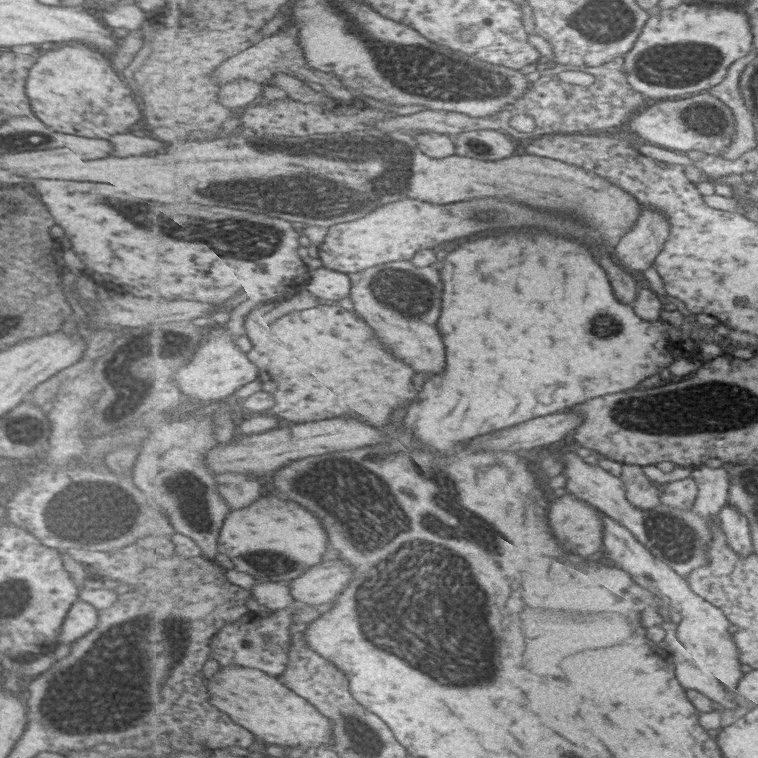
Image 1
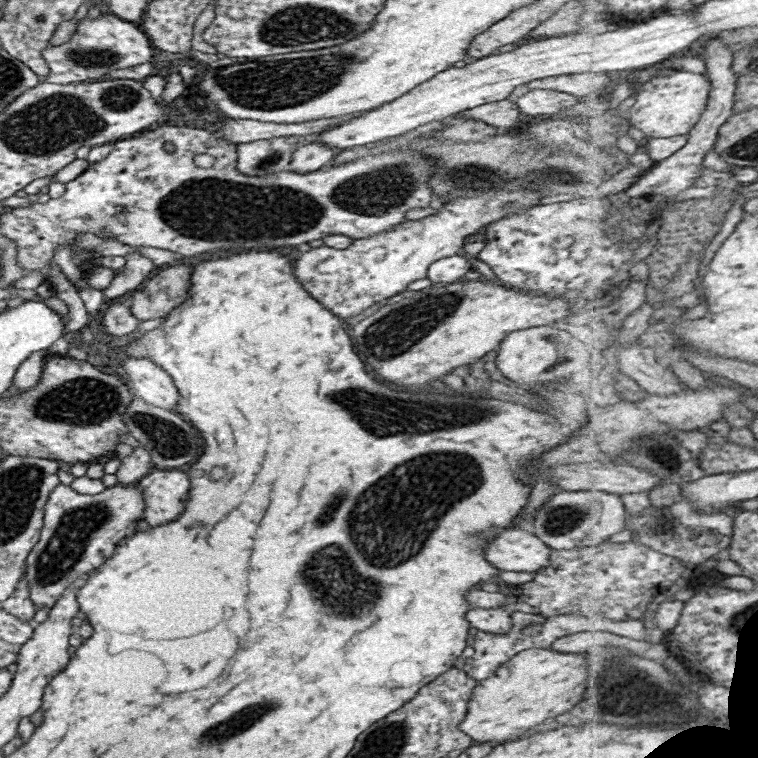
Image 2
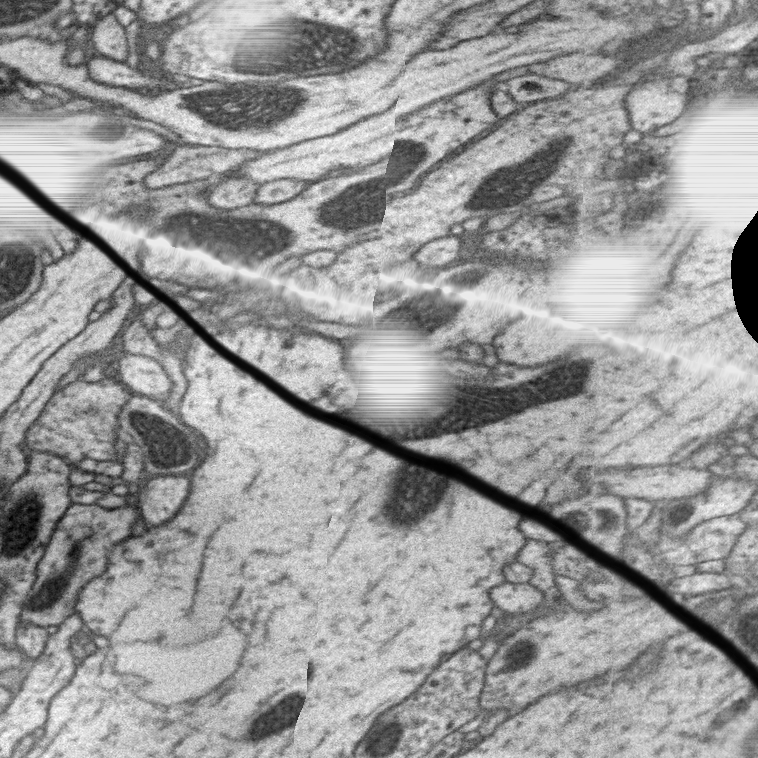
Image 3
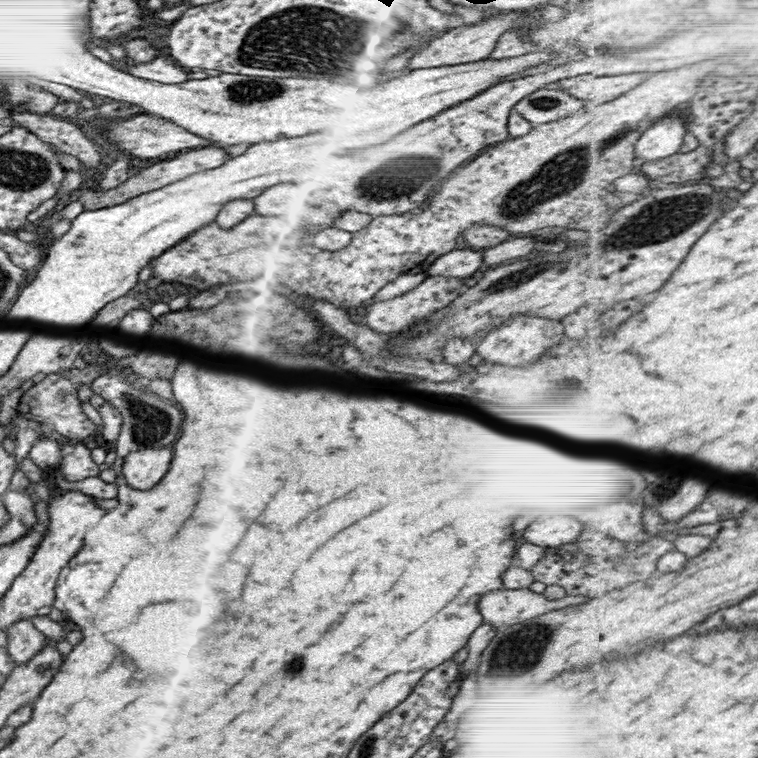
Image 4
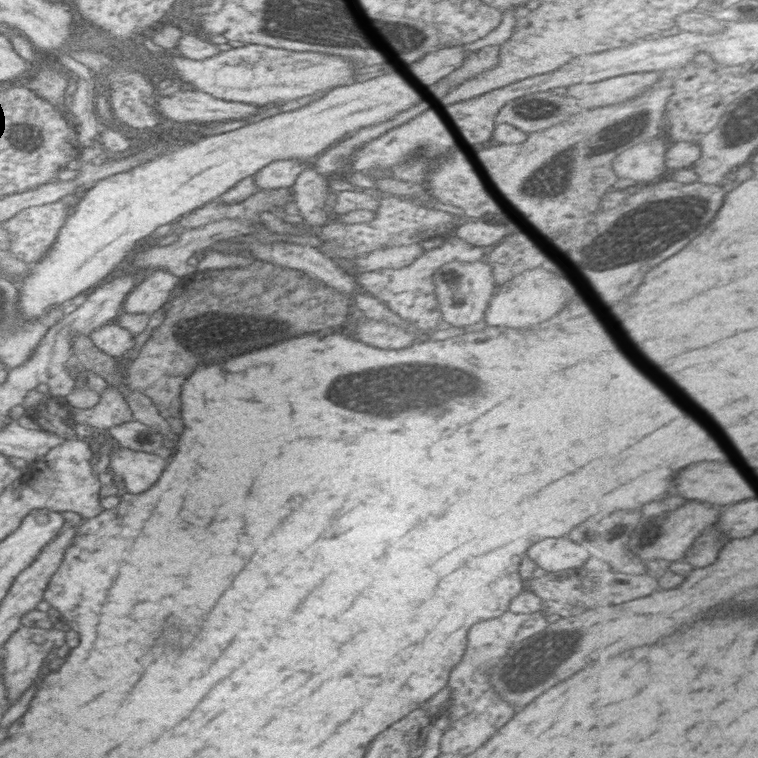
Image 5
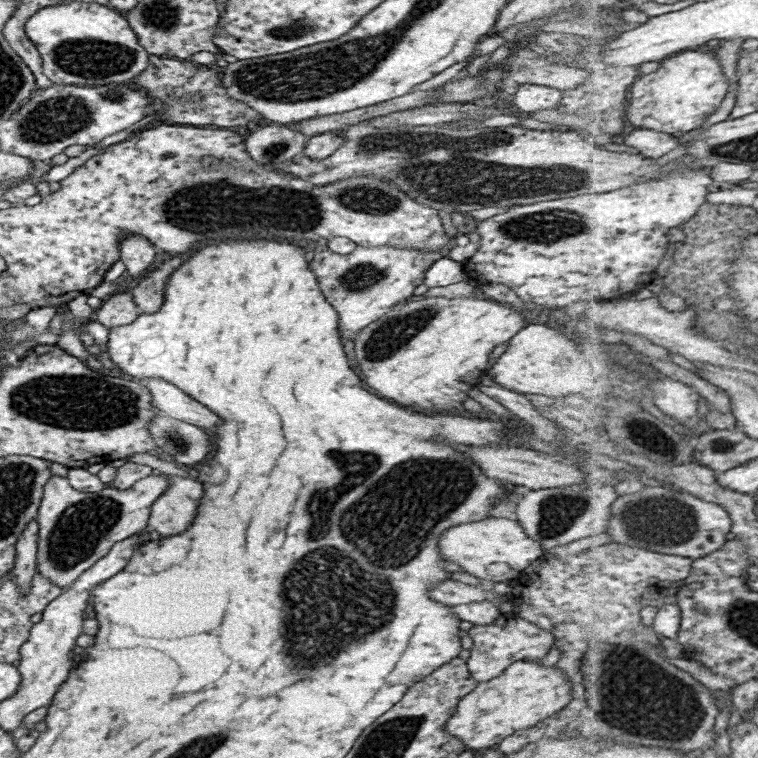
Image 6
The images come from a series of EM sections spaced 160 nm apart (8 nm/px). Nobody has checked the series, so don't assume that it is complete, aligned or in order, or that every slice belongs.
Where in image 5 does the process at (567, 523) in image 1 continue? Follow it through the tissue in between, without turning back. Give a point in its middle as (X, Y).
(139, 470)

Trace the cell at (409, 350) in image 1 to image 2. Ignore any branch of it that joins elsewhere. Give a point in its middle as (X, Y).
(346, 282)

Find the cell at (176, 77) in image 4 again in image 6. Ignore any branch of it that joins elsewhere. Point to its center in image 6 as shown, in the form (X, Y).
(85, 45)

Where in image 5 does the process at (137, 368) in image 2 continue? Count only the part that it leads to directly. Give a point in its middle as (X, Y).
(115, 341)

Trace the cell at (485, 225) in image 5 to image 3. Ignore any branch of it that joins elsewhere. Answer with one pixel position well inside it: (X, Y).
(439, 253)

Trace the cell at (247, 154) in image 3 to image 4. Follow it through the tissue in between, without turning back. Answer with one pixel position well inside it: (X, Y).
(154, 176)

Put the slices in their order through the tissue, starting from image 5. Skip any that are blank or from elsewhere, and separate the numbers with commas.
5, 4, 3, 2, 6, 1

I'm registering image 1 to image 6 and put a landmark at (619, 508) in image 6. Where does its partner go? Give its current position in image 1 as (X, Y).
(129, 501)

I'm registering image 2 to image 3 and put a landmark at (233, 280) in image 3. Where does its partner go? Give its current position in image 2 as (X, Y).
(232, 256)

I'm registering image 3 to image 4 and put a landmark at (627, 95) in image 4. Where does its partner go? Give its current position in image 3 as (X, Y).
(619, 77)

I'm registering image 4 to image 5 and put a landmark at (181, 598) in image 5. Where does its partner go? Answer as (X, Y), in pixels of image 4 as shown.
(182, 596)

